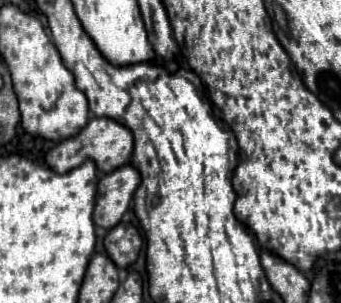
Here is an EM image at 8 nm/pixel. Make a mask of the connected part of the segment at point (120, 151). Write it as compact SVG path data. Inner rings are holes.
M94 118L90 120L74 138L62 140L60 144L56 144L48 154L46 154L46 164L54 170L54 172L68 172L76 166L80 166L84 160L94 160L96 168L104 174L120 168L132 154L132 132L118 124L112 118Z

